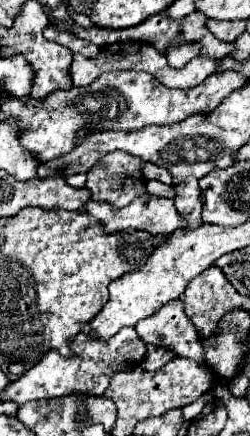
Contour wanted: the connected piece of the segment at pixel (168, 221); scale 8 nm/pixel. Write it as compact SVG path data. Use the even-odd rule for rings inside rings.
M139 196L139 200L133 200L131 204L127 204L125 208L119 208L119 212L115 212L115 208L111 208L111 204L99 204L97 200L89 200L85 206L83 206L83 214L87 216L93 216L101 222L103 230L109 232L109 234L115 234L115 232L123 232L123 230L147 230L149 234L171 234L179 228L185 226L185 220L183 216L175 210L175 204L173 200L167 200L167 198L157 198L157 196Z

